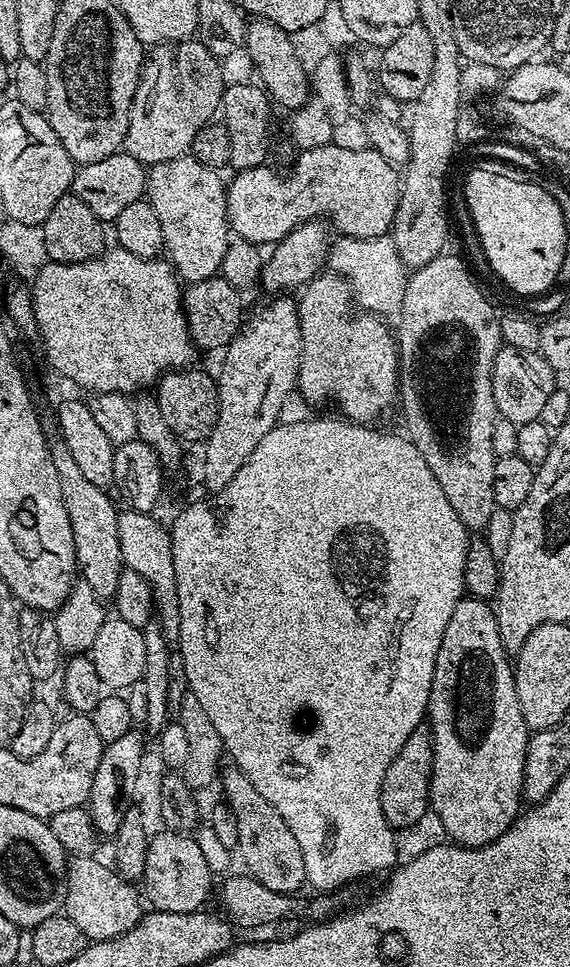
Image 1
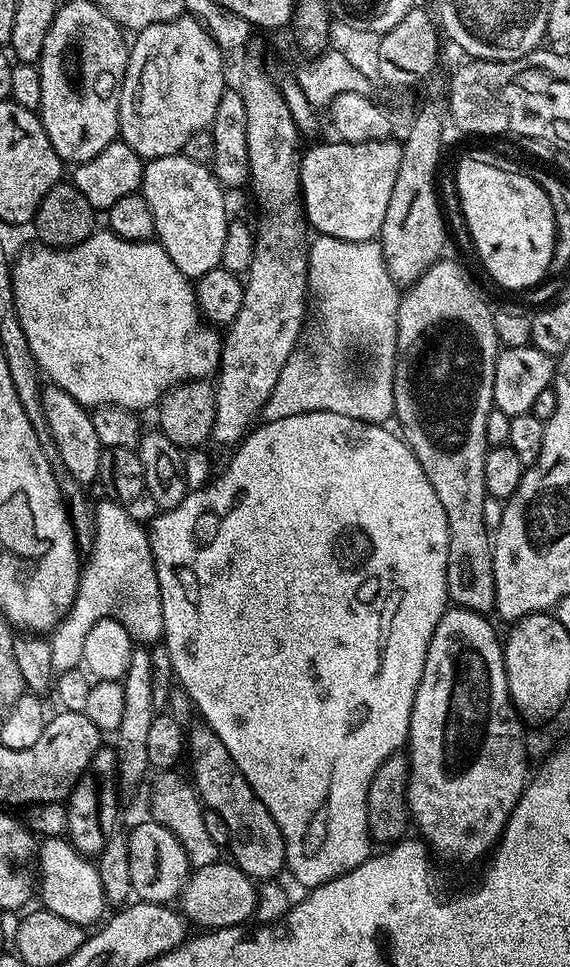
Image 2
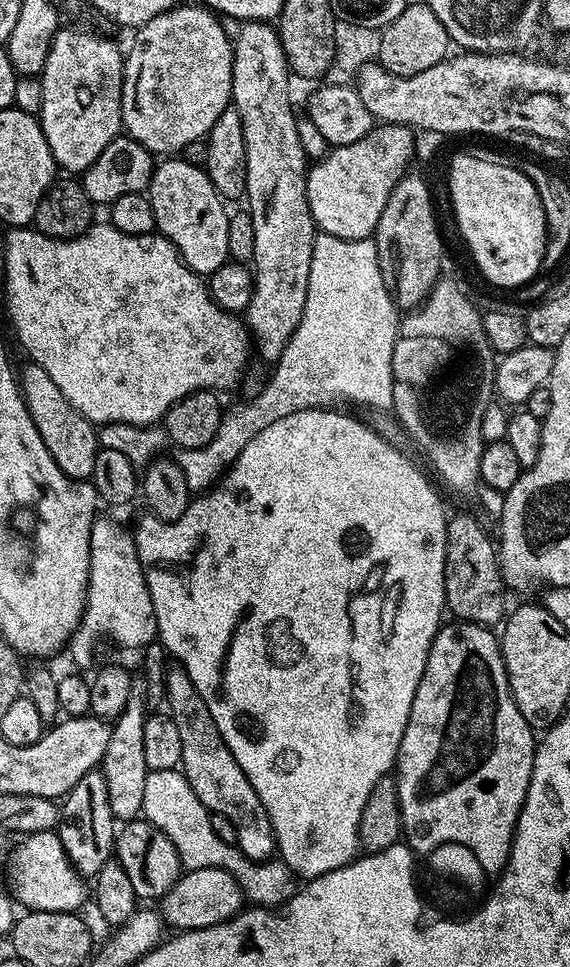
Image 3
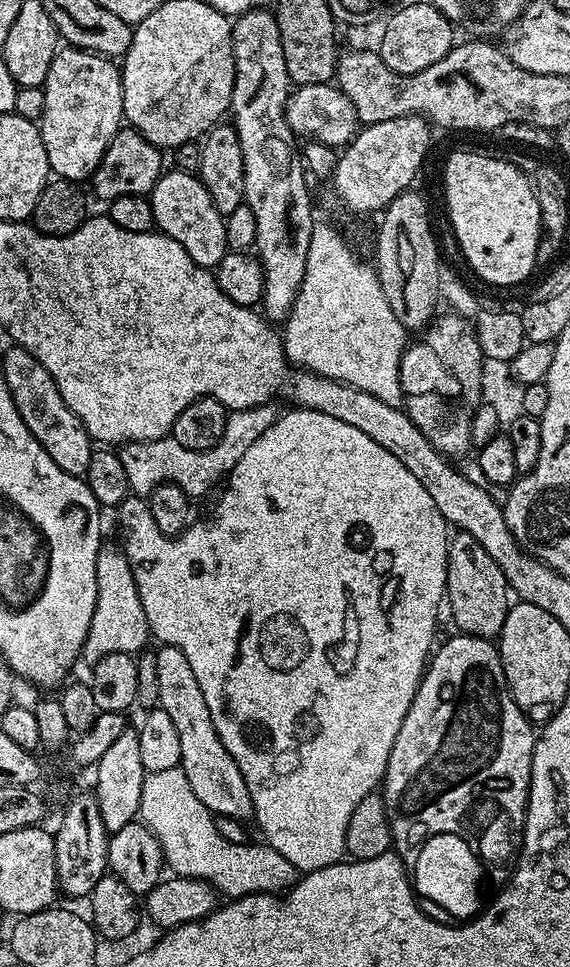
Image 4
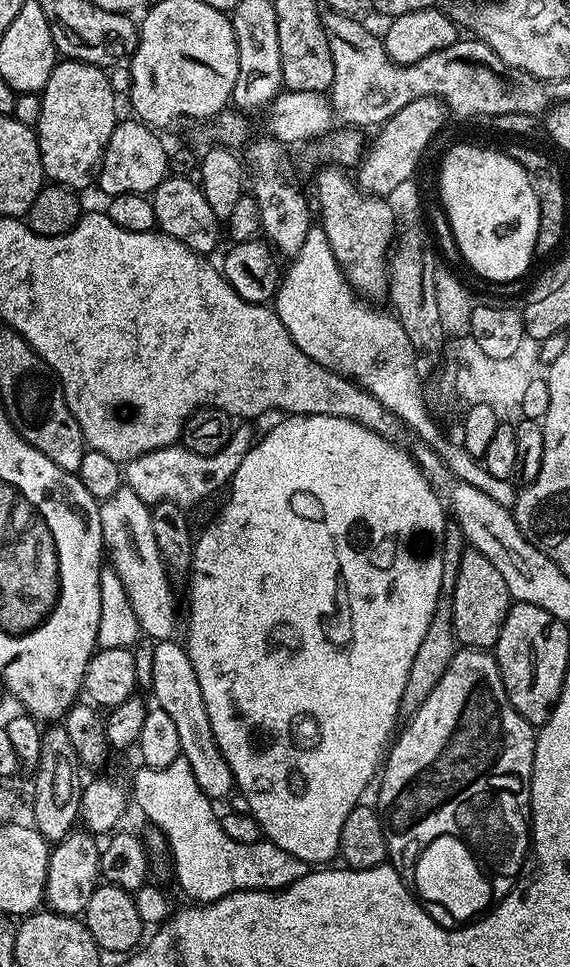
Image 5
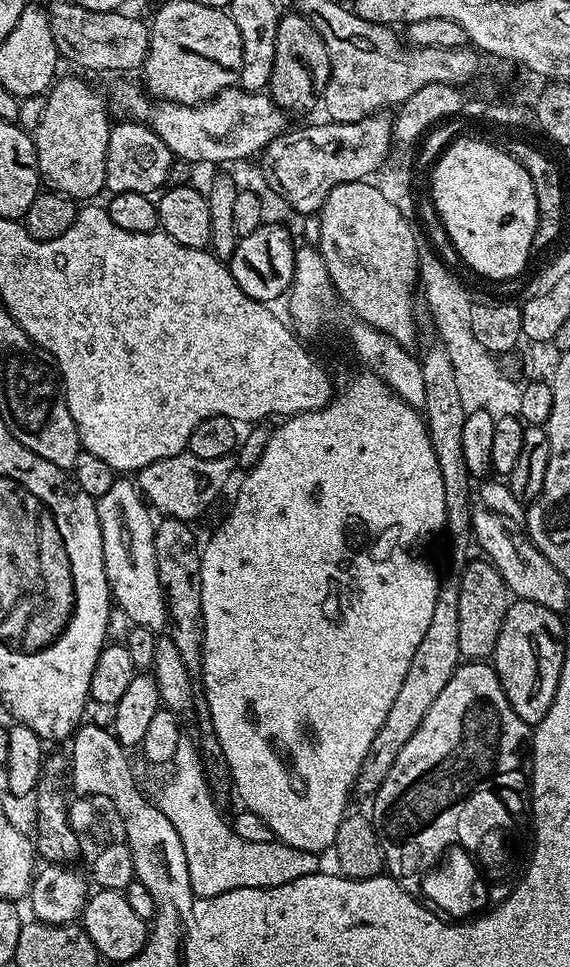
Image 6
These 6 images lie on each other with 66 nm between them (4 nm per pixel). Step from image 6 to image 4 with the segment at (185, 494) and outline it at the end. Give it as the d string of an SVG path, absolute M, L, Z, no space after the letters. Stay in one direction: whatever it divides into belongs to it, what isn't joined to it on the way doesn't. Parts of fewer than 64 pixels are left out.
M275 403L259 404L246 410L229 411L226 418L226 430L218 438L218 446L210 450L186 450L182 442L172 439L171 435L160 440L131 440L129 444L119 445L122 467L128 475L128 487L135 495L147 498L160 484L177 484L190 498L204 496L216 483L223 481L228 473L238 466L242 454L270 430L276 421L278 409Z

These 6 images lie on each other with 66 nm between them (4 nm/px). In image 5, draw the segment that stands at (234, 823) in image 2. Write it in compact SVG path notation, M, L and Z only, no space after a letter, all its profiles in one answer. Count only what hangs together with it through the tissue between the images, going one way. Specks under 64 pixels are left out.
M172 638L160 640L153 645L150 691L154 694L155 705L173 719L180 739L181 755L188 760L198 786L211 800L220 802L223 796L234 792L235 780L214 738L205 700L202 698L202 690L198 685L198 678L193 663L190 662L188 651L181 643L179 645L174 640Z

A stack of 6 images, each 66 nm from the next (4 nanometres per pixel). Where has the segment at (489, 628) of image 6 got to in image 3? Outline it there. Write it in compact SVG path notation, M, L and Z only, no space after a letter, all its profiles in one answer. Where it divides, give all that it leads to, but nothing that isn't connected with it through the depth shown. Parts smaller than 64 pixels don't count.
M460 512L457 516L454 514L448 516L448 529L446 530L446 562L444 563L444 603L449 613L453 612L455 619L460 622L467 622L469 624L482 624L485 626L496 626L505 619L506 607L504 608L504 592L506 593L506 585L502 574L500 573L500 561L498 559L498 548L492 540L488 537L488 532L475 520L472 516L467 516L466 513Z

